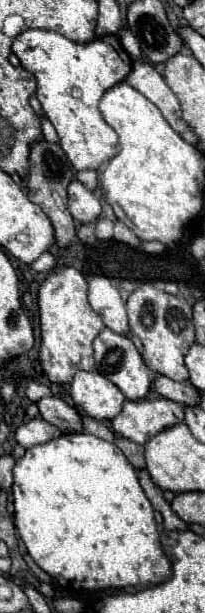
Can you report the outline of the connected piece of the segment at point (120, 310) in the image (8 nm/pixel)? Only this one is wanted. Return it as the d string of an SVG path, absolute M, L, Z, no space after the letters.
M93 276L89 282L89 304L101 316L103 324L117 334L129 334L125 302L119 290L105 276Z

